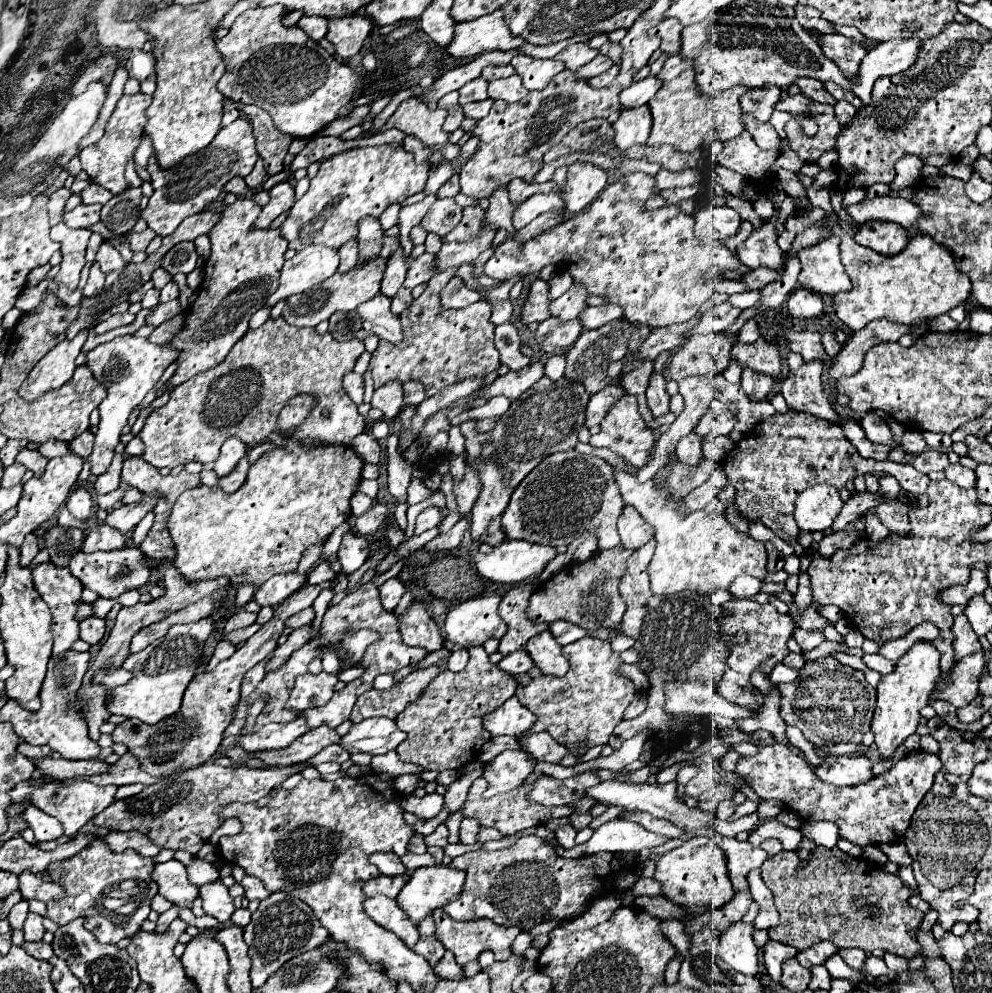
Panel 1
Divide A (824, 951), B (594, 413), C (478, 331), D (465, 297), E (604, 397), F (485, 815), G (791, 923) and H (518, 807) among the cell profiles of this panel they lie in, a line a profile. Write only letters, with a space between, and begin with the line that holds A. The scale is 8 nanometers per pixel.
A
B E
C
D
F H
G

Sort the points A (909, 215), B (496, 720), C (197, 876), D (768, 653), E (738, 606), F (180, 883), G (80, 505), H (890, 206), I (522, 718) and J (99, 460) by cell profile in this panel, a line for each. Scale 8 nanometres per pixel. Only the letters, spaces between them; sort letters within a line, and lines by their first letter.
A H
B I
C
D E
F
G
J

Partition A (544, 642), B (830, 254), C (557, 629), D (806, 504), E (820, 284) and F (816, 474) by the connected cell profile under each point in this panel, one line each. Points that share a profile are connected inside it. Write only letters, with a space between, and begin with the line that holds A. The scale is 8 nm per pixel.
A
B E
C
D
F

